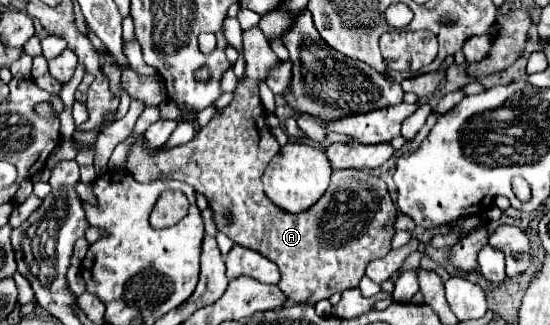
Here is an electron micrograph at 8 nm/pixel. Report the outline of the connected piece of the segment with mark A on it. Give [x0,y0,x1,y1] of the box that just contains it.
[127,27,397,305]

